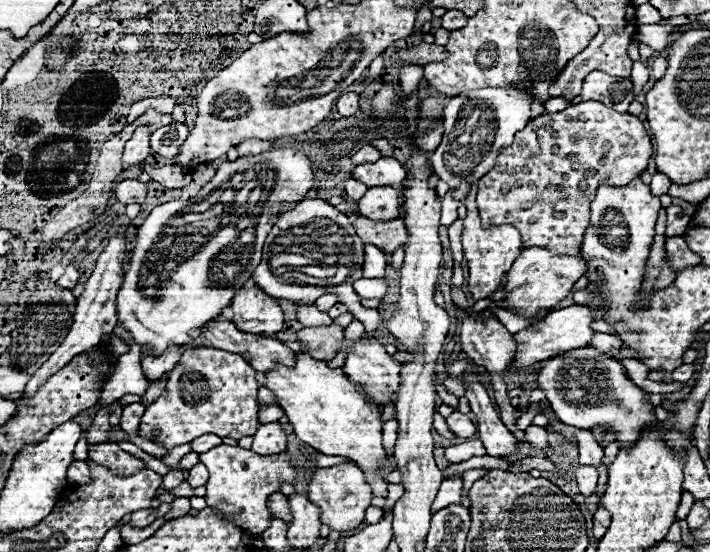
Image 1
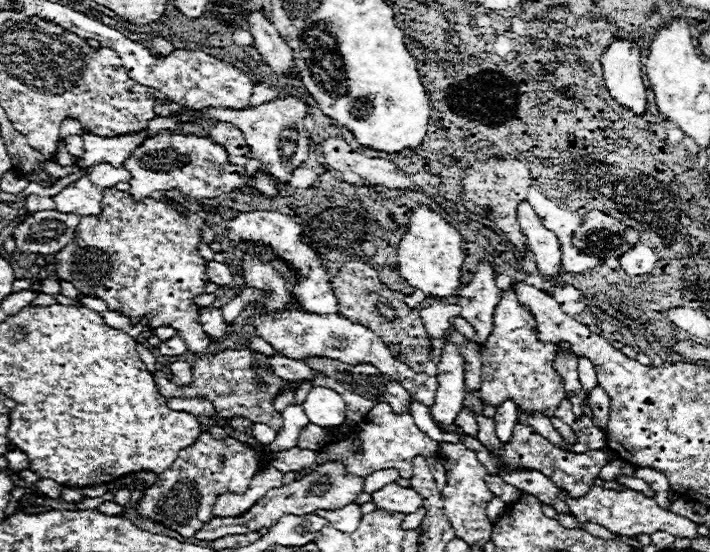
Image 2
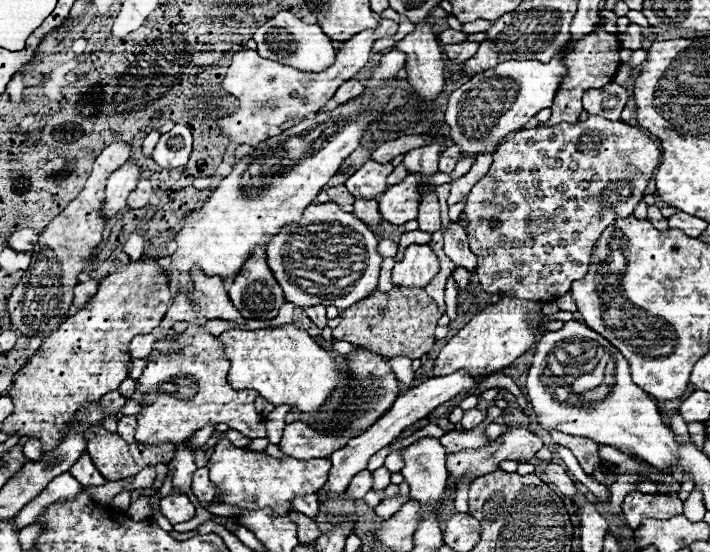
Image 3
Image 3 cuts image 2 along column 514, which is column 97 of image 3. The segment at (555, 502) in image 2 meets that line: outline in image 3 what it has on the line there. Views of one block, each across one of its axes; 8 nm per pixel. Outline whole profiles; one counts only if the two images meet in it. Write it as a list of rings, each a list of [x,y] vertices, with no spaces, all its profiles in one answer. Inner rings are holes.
[[[84,452],[84,456],[70,468],[70,474],[84,486],[84,488],[92,488],[92,486],[104,486],[108,480],[102,478],[102,474],[94,468],[90,456]]]

